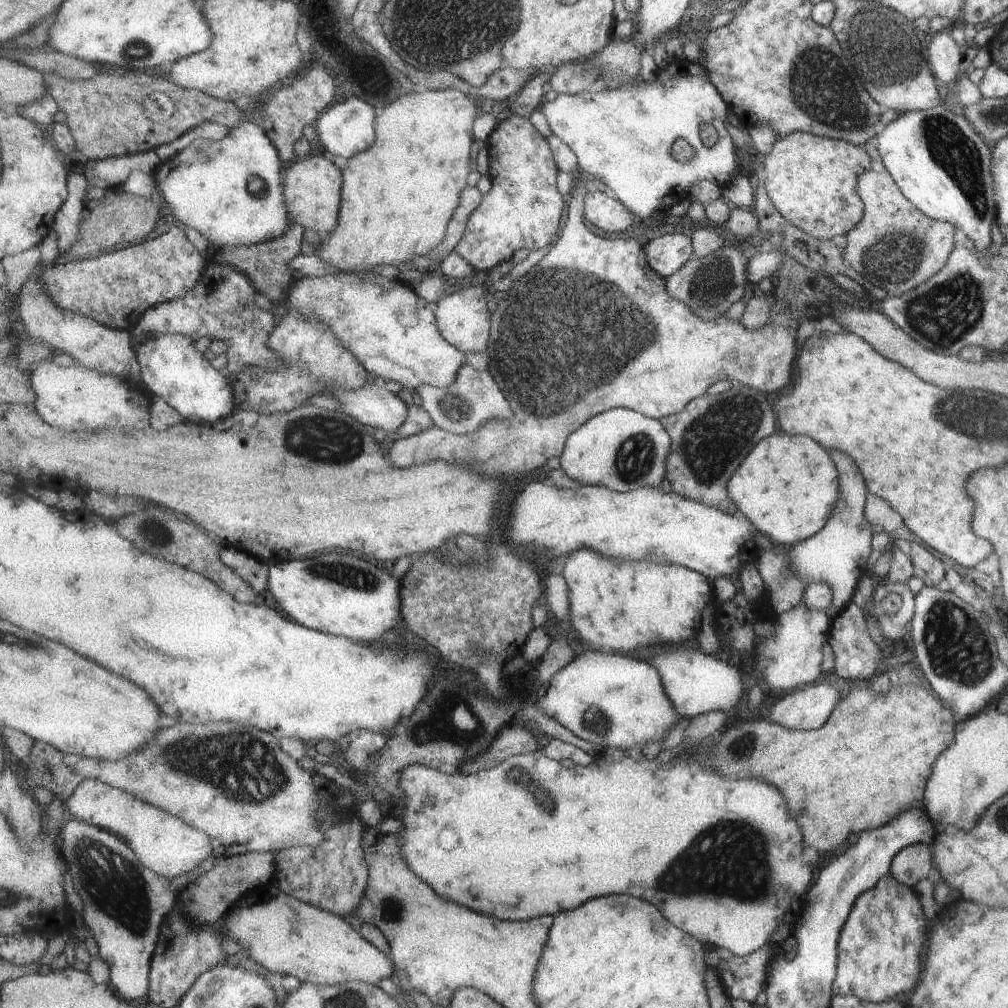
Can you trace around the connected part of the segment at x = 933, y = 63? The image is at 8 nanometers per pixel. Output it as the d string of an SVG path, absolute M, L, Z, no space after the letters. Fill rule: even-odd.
M949 31L934 33L929 37L925 59L934 78L939 78L944 84L956 81L960 77L957 66L963 59L963 51L951 39Z

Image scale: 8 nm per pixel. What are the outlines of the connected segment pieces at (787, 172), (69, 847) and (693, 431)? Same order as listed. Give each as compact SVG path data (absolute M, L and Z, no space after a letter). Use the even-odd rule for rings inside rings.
M804 132L783 135L775 140L771 152L764 156L761 172L766 197L787 222L814 239L829 241L835 234L845 236L862 217L864 206L856 193L856 180L863 171L870 169L869 161L865 150L844 140Z
M81 820L69 821L62 826L56 845L66 860L74 886L82 897L84 924L95 937L101 958L109 965L111 986L119 996L127 1000L147 1003L152 961L161 938L162 926L177 904L178 885L141 862L134 847L118 835Z
M737 386L717 396L701 396L691 402L683 414L668 416L660 421L672 440L666 478L673 490L724 513L739 514L728 497L726 484L747 452L775 430L773 412L767 398L753 388ZM721 414L725 414L725 420L721 420Z

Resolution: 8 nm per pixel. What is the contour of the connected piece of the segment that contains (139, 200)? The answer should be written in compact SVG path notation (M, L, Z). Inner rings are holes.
M106 188L105 195L86 204L86 219L81 224L82 238L69 252L67 260L85 259L105 254L109 248L145 240L159 222L157 199L148 199L128 193L123 188Z

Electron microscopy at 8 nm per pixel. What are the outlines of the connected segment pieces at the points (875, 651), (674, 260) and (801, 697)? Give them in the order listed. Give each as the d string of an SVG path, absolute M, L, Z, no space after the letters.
M849 602L831 620L827 632L826 643L831 647L834 654L833 672L849 682L857 680L871 680L877 673L877 668L881 666L881 660L885 656L886 650L879 648L871 640L866 629L864 612L853 602Z
M685 232L661 235L645 247L651 268L665 278L673 276L695 258L693 238Z
M805 685L779 698L769 708L770 721L794 731L818 729L837 701L837 692L830 685Z

